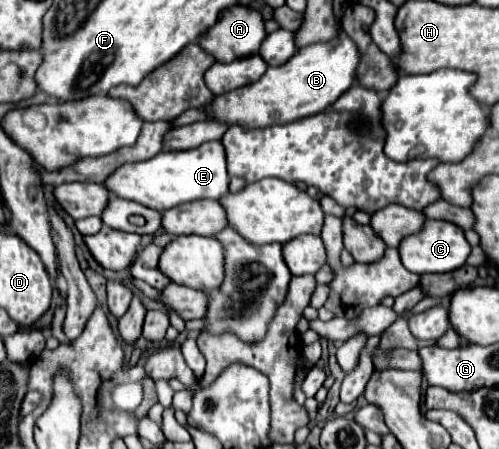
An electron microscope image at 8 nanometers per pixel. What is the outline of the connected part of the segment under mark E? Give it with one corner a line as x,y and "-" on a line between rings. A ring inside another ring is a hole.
213,140
191,150
163,150
157,154
157,158
149,158
149,162
131,162
119,166
105,178
103,184
113,196
139,202
159,212
199,198
219,200
229,192
225,148
219,140

